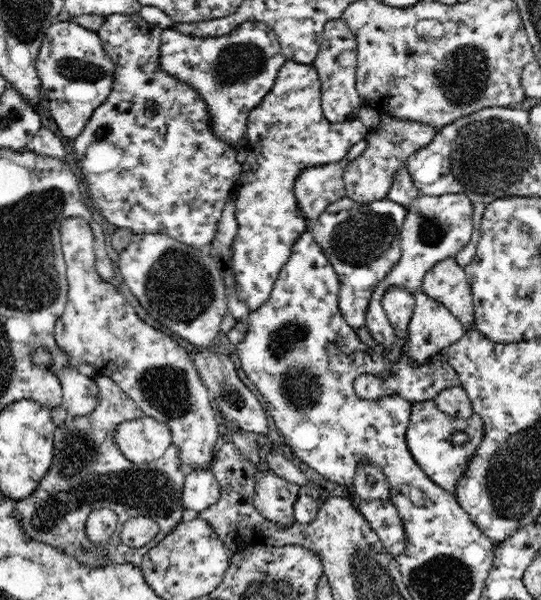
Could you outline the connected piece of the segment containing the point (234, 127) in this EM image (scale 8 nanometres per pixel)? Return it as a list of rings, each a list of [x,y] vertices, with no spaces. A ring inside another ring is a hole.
[[[258,22],[241,24],[227,36],[198,39],[198,37],[183,34],[175,28],[165,28],[161,34],[161,53],[165,53],[165,69],[173,69],[177,77],[185,77],[189,85],[197,85],[201,89],[201,97],[207,101],[208,109],[213,109],[213,121],[217,121],[217,133],[221,137],[229,137],[233,145],[240,145],[240,140],[246,137],[248,115],[250,110],[259,106],[262,98],[274,86],[277,74],[285,65],[287,59],[282,52],[278,35],[267,25]]]

